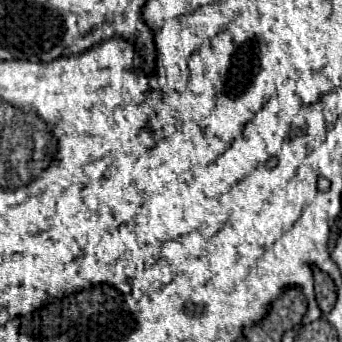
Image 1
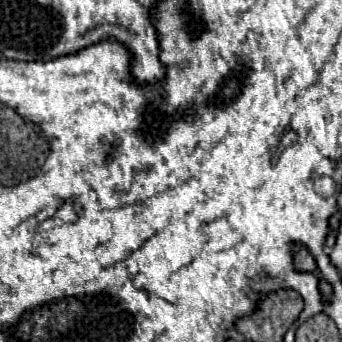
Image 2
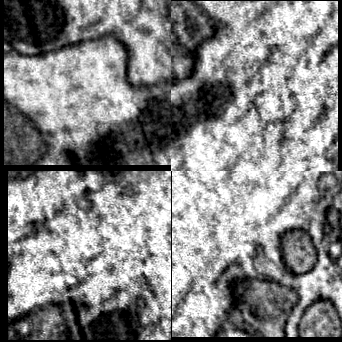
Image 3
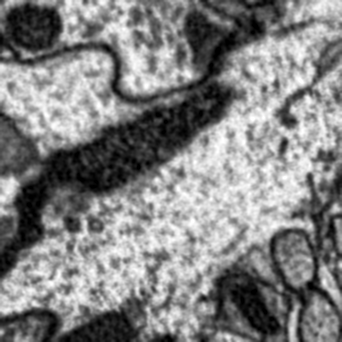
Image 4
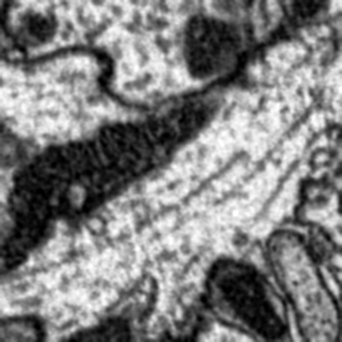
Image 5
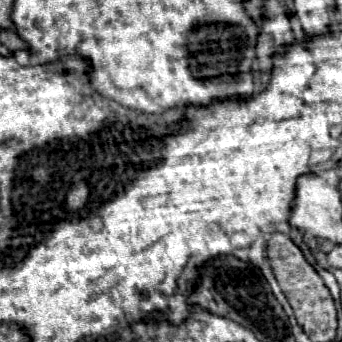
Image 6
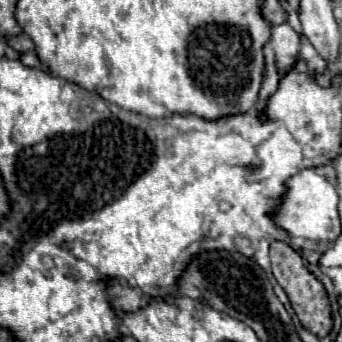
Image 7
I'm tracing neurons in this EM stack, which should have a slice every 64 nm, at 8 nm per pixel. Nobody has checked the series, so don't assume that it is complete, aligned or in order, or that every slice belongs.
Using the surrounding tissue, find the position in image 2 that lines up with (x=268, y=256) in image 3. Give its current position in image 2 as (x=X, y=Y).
(x=267, y=262)

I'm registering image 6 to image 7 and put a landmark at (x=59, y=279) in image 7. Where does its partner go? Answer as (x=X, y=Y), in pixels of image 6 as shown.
(x=59, y=279)

